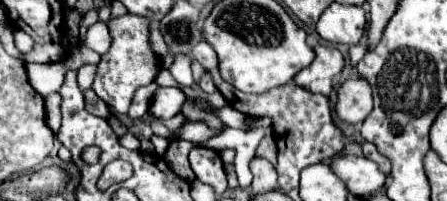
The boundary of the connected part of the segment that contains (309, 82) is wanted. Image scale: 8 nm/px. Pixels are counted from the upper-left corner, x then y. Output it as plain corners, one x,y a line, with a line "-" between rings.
316,44
314,54
316,58
312,60
312,64
308,68
302,68
294,76
294,84
310,92
320,92
328,96
334,84
334,76
338,76
344,66
344,58
338,48
330,44

